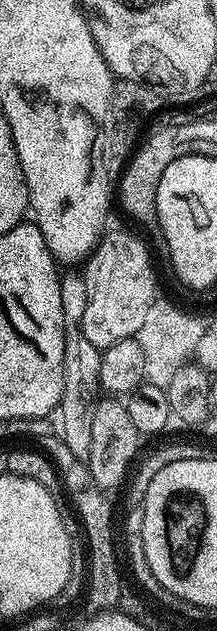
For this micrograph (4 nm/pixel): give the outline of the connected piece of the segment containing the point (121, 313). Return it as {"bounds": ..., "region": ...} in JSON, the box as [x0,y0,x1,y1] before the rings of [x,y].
{"bounds":[82,230,157,350],"region":[[[108,230],[92,249],[82,274],[88,292],[82,315],[82,329],[87,340],[105,350],[121,339],[135,337],[157,297],[153,263],[146,245],[129,231]]]}

